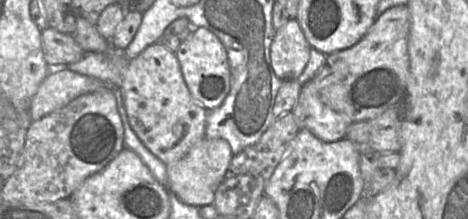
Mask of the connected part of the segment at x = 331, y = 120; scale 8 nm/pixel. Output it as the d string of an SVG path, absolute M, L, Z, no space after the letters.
M314 78L301 87L292 110L299 129L307 129L324 142L334 142L346 135L349 121L326 106L320 99Z

